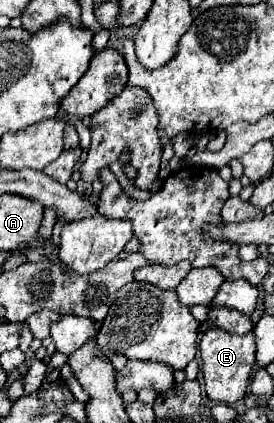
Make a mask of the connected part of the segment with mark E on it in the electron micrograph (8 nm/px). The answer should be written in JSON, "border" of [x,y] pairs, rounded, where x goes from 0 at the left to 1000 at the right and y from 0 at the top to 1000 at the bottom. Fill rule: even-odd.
{"border":[[[766,775],[737,790],[730,804],[730,842],[737,842],[737,884],[752,908],[752,931],[774,950],[854,955],[898,936],[920,870],[927,870],[927,790],[905,785],[891,794],[854,794],[796,775]]]}

